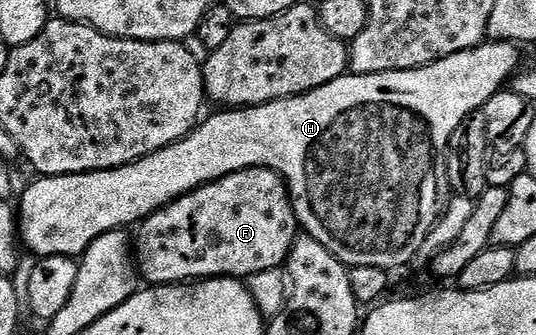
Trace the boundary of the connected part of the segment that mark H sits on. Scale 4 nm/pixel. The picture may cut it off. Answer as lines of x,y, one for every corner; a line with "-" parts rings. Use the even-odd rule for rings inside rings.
484,41
473,49
465,49
461,53
453,53
453,57
445,57
441,61
433,61
424,67
409,69
408,71
386,71
376,75
357,75
348,73
339,79
329,81
329,85
321,85
304,95
294,95
288,99
278,99
262,103
256,107
240,107
238,109
219,109
216,115
208,114
184,139
161,149
157,153
147,155
135,163
124,167
115,167
112,171
87,171
83,175
52,175
50,177
36,178
36,183
31,183
23,191
23,200
17,203
18,238
22,246
36,257
45,255
70,255
82,256
88,245
97,237
101,237
110,231
130,228
130,223
138,224
147,219
155,211
182,195
188,195
198,187
204,187
207,183
217,181
234,171
249,169
250,167
268,167
273,169
286,179
287,188
291,194
291,204
295,210
295,216
300,228
310,239
315,239
329,253
336,255
348,268
361,266
375,266
384,269
391,267
406,268
411,258
421,249
421,243
428,237
435,227
449,199
449,184
447,182
447,146
453,137
453,133
469,116
476,114
497,92
504,90
505,84
520,70
520,48
514,43
496,43

